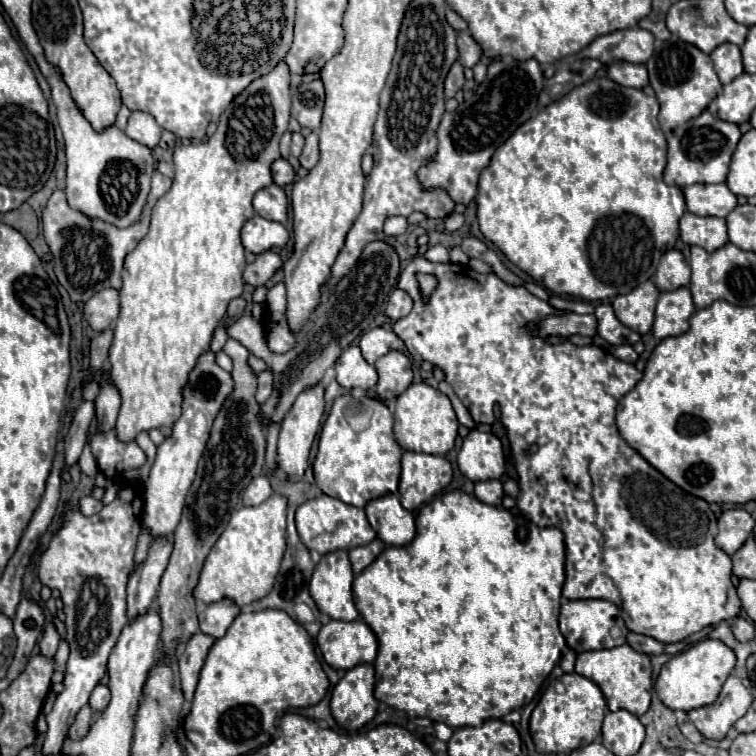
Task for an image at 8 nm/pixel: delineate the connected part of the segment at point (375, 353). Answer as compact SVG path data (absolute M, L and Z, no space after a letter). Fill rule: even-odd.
M375 327L375 329L367 331L367 333L361 337L359 349L361 349L361 355L365 357L365 361L367 361L369 365L375 365L375 361L377 361L379 357L383 357L385 353L389 353L391 349L405 351L405 345L403 345L403 341L401 341L391 329Z

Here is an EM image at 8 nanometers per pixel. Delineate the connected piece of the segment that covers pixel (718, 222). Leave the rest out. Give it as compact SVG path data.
M687 211L679 221L679 233L683 243L701 245L709 253L727 243L725 219L719 217L699 217Z

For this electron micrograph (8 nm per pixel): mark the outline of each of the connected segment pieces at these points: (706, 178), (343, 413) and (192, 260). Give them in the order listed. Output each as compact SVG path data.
M703 111L699 117L675 127L667 137L667 165L663 171L663 181L667 185L687 187L695 183L723 183L729 171L731 155L741 139L741 131L737 125L729 125L713 117L709 111Z
M351 395L337 397L321 429L319 449L313 461L313 473L315 473L317 487L329 497L341 499L343 503L353 505L353 507L365 507L371 499L383 497L385 493L397 495L399 473L401 473L401 465L399 465L401 453L403 451L393 437L393 413L381 401L369 397L365 397L362 402L355 401Z
M281 61L273 71L255 79L223 111L217 131L205 143L181 145L173 153L175 179L171 189L155 203L151 227L145 239L125 259L121 287L121 315L115 323L113 343L109 349L109 379L121 393L121 411L117 417L117 439L129 443L141 431L171 427L181 417L181 389L189 381L189 369L197 357L209 349L213 331L223 321L231 299L243 293L245 249L239 231L253 217L253 195L271 185L271 163L279 159L279 139L289 123L291 73Z

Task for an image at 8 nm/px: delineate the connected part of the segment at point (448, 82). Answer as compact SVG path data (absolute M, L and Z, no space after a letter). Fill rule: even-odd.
M457 61L457 63L451 67L451 71L449 71L447 79L445 79L445 97L455 97L455 93L463 87L463 83L465 83L463 65Z

